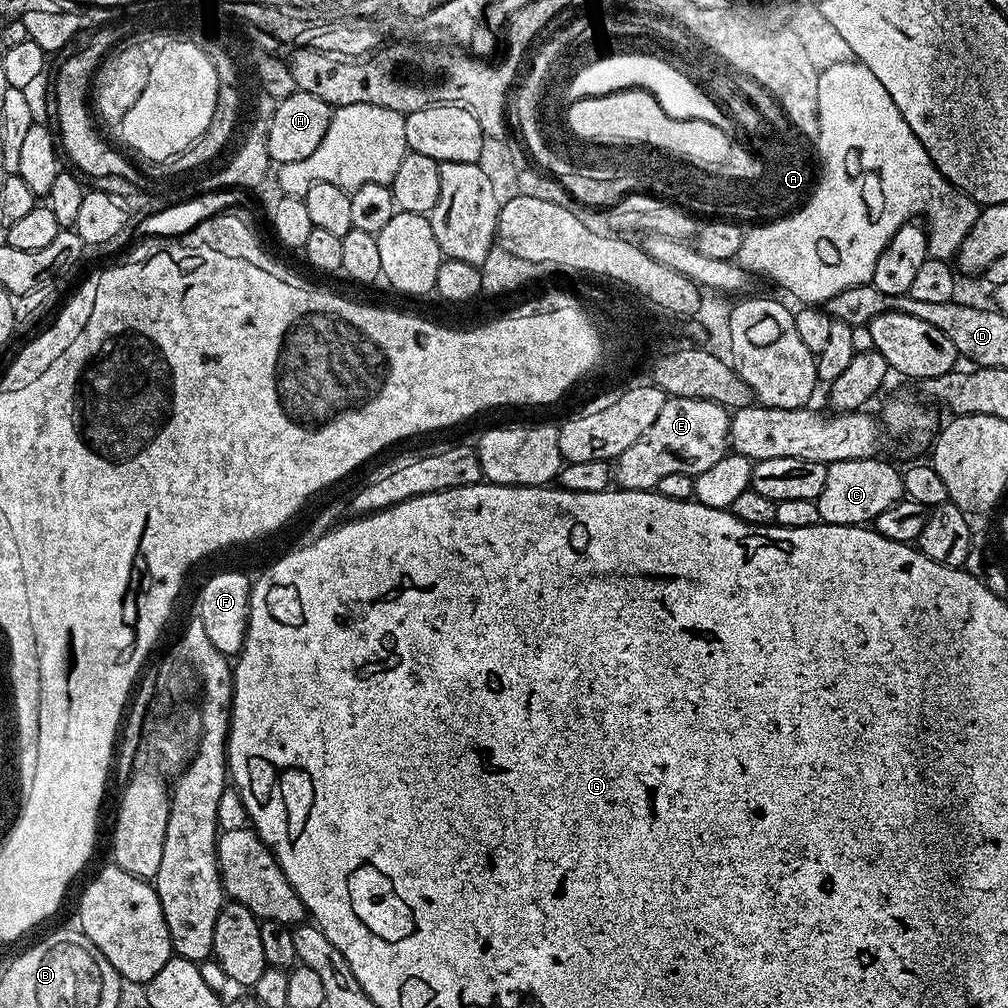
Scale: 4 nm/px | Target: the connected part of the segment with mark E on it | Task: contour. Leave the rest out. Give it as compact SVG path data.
M667 397L662 410L658 410L658 418L654 418L654 426L650 426L634 446L626 446L626 450L616 457L615 483L626 492L646 492L655 489L656 484L670 474L686 474L694 478L702 474L702 470L710 470L714 462L730 451L729 423L729 409L714 401Z

